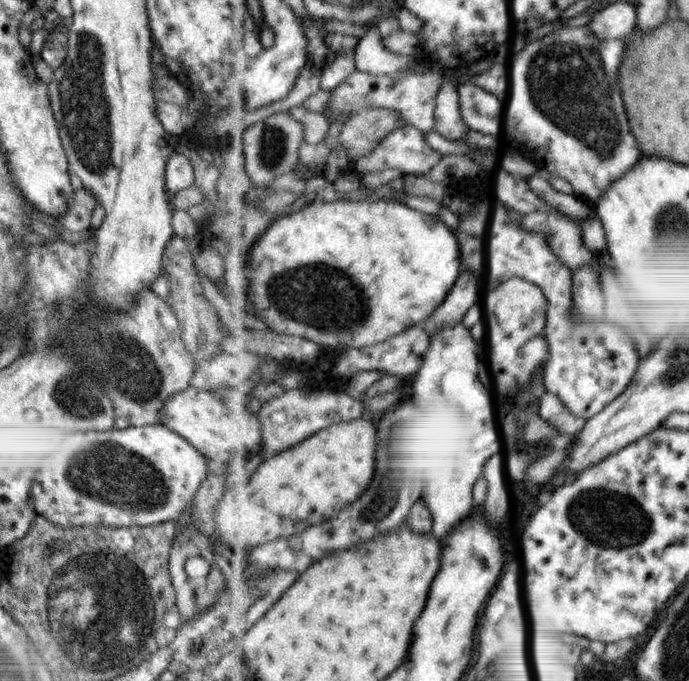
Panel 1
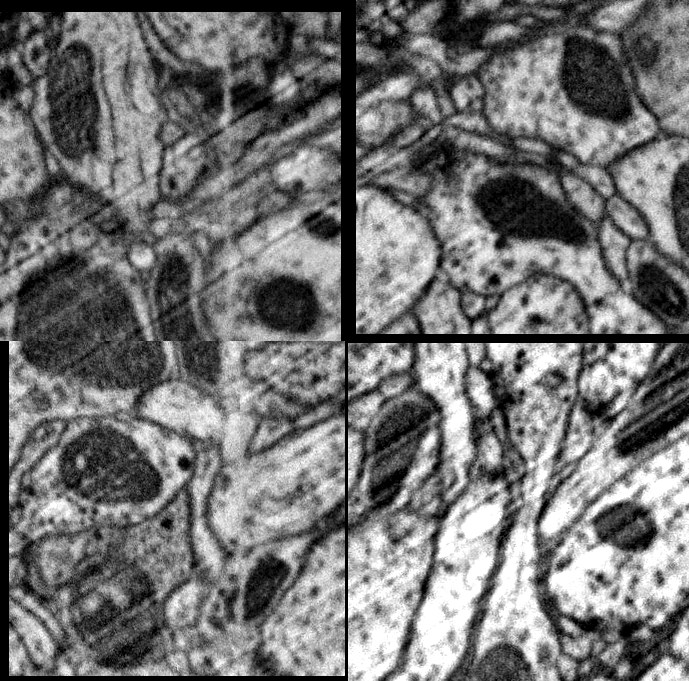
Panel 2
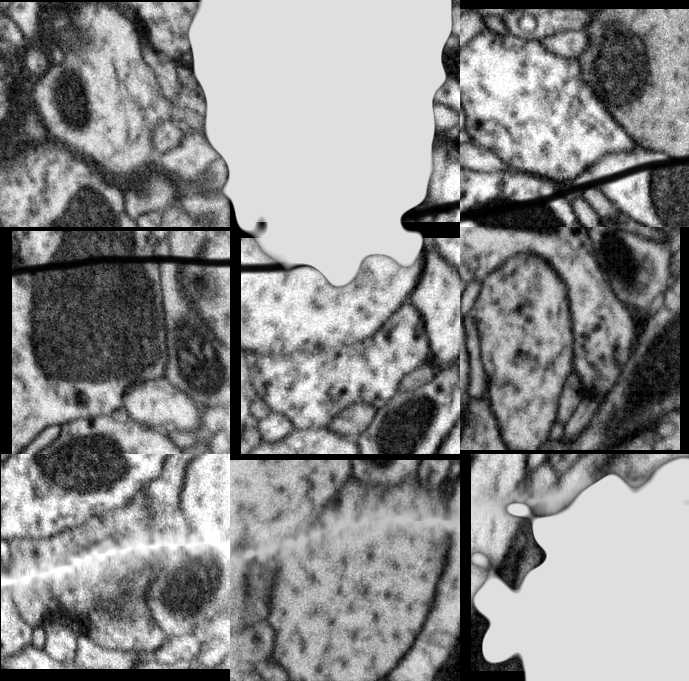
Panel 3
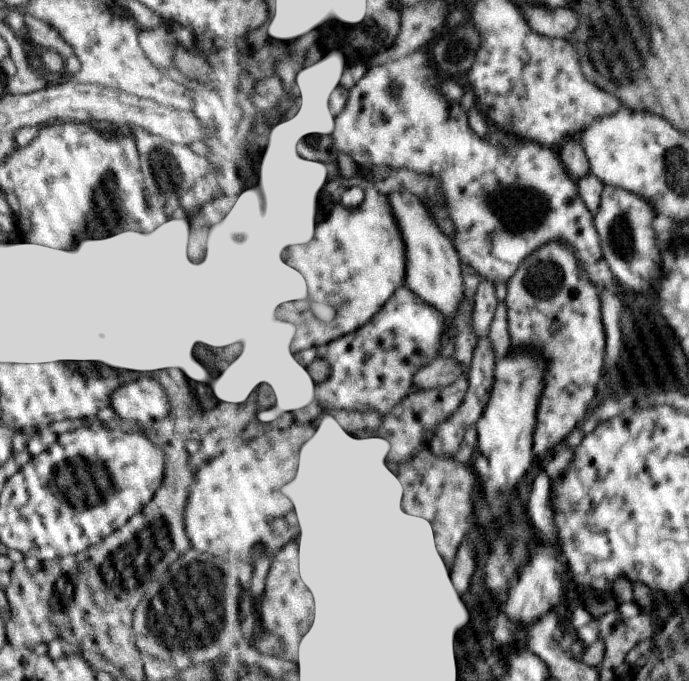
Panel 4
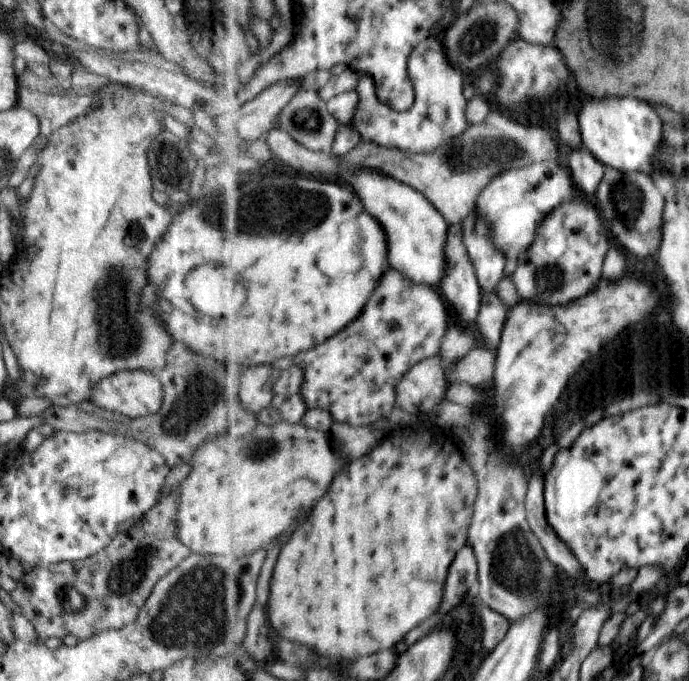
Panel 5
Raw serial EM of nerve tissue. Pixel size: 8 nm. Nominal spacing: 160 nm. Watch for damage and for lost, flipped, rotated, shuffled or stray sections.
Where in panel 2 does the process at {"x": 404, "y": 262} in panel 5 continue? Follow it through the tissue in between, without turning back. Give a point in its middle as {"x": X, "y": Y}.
{"x": 441, "y": 368}

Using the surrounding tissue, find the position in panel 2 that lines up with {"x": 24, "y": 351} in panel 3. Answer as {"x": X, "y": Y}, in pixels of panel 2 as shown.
{"x": 31, "y": 353}

